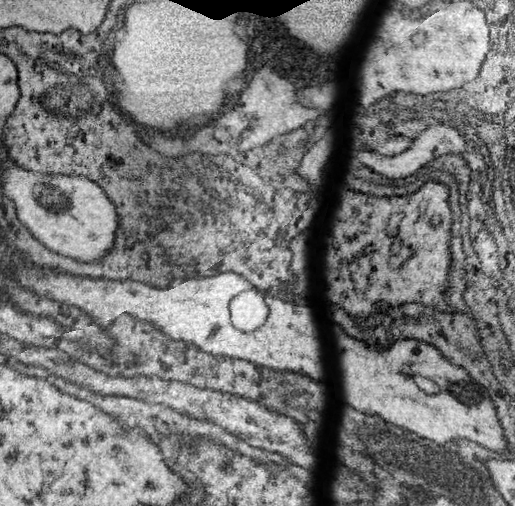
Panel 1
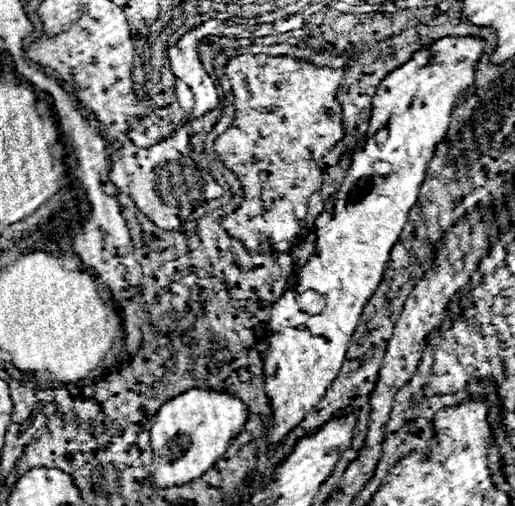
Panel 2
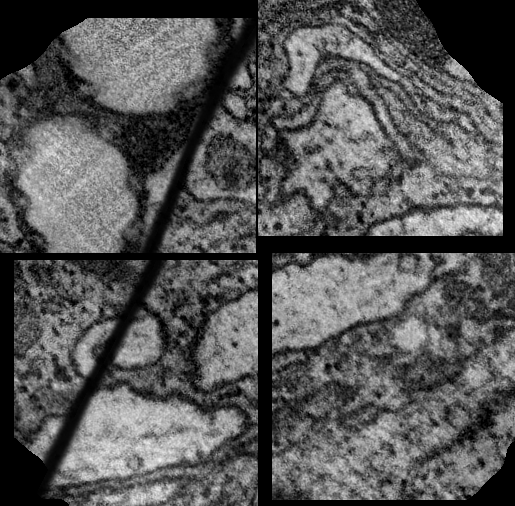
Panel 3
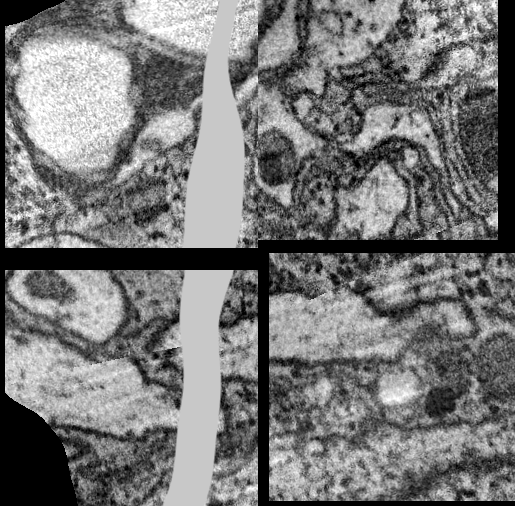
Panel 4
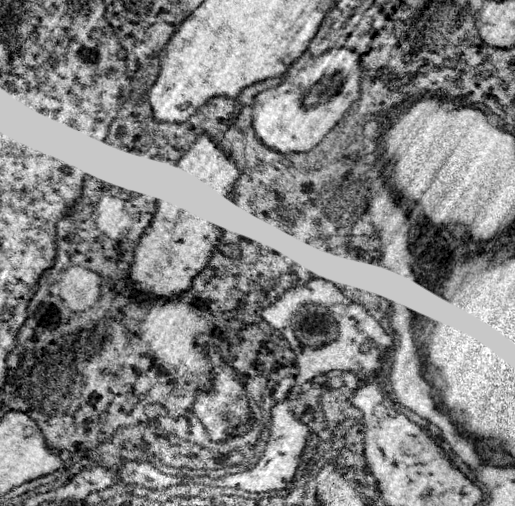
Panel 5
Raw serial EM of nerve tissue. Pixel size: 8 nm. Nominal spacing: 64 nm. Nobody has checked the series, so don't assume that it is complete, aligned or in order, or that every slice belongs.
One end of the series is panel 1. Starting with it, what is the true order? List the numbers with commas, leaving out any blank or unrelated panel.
1, 2, 3, 4, 5

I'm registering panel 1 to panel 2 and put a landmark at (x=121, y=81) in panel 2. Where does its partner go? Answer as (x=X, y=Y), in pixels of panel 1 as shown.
(x=390, y=85)

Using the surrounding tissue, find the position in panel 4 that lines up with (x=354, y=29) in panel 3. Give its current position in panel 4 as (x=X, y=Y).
(x=431, y=112)

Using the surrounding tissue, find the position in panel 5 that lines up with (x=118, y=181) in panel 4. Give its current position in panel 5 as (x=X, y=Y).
(x=375, y=175)

